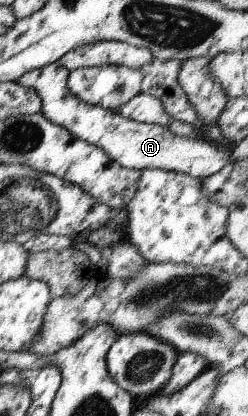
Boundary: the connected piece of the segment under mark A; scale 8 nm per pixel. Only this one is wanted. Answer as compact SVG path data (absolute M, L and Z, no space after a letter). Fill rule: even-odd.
M56 61L19 76L16 82L20 86L34 89L39 94L40 114L48 122L61 126L71 134L71 137L103 150L103 153L119 166L139 171L159 168L203 179L218 172L230 162L232 146L215 144L200 133L192 138L176 136L168 128L135 122L115 114L115 111L79 102L79 98L68 92L67 78L68 71Z

